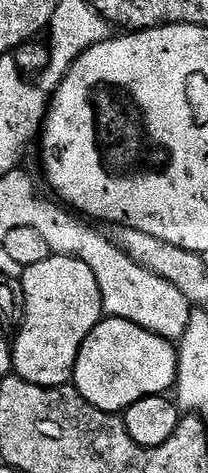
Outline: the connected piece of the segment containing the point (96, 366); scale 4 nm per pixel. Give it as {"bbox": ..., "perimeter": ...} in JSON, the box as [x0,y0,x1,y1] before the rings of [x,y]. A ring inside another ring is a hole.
{"bbox":[71,316,177,414],"perimeter":[[[111,316],[102,318],[95,330],[87,334],[75,362],[71,384],[96,408],[121,414],[143,398],[166,395],[176,385],[177,363],[174,341],[165,340],[135,322]]]}

